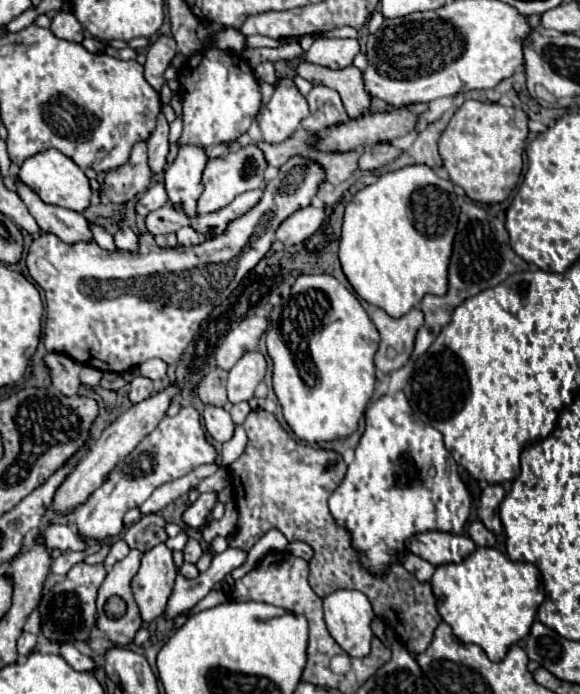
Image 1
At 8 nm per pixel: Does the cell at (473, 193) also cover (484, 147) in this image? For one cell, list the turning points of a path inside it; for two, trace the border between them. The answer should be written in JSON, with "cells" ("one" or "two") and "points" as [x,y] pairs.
{"cells":"one","points":[[500,162]]}

